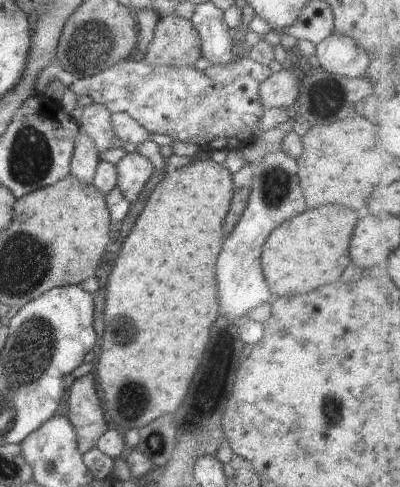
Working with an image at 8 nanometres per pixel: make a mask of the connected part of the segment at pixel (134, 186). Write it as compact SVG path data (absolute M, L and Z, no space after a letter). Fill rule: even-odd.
M136 151L127 153L119 160L115 168L118 176L117 186L128 203L134 203L134 200L138 198L155 169L146 156Z

